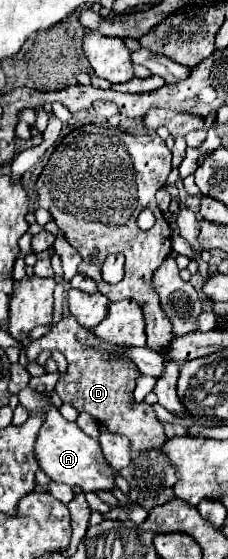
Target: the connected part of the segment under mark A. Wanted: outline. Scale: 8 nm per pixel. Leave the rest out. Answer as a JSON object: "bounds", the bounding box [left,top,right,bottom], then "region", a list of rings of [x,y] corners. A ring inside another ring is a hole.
{"bounds":[18,386,114,492],"region":[[[26,386],[24,390],[18,392],[20,404],[28,410],[44,410],[44,424],[36,436],[36,444],[34,444],[34,454],[38,460],[40,470],[44,470],[44,474],[58,482],[58,484],[68,484],[68,486],[80,486],[84,492],[96,492],[96,490],[112,490],[114,486],[114,476],[110,472],[110,466],[106,464],[106,460],[102,458],[100,452],[100,444],[98,440],[86,436],[76,422],[68,422],[62,418],[62,414],[58,412],[58,408],[52,404],[52,400]],[[100,458],[100,460],[98,460]]]}

